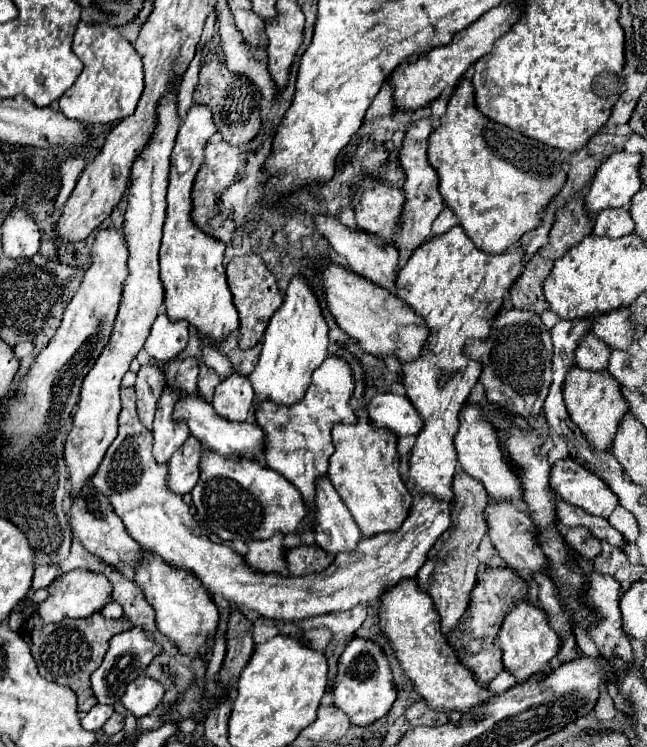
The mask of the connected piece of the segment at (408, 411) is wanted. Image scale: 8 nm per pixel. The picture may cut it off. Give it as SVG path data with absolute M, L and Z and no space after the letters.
M376 394L366 404L366 412L374 428L388 428L396 436L416 436L422 430L422 418L406 396Z

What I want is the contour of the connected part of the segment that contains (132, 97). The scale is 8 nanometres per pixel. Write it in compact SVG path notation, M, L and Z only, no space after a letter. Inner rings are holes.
M80 22L74 34L72 50L82 60L84 70L74 86L58 100L60 112L66 118L74 118L86 124L108 124L128 118L136 110L144 90L142 60L136 54L134 46L108 24Z

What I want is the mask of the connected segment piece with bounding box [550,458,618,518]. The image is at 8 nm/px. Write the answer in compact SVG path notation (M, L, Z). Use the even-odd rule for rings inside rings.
M562 458L552 466L550 486L564 502L594 516L608 518L618 506L616 494L604 484L604 480L572 458Z

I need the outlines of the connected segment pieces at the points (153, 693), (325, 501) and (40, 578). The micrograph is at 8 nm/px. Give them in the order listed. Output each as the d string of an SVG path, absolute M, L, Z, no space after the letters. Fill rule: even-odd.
M138 676L132 684L128 684L124 696L120 702L128 712L132 712L136 718L150 714L162 700L164 686L148 676Z
M326 476L316 484L316 522L316 544L322 550L328 554L356 550L360 542L360 530Z
M44 564L38 566L34 572L34 580L32 580L32 590L36 588L46 588L58 574L58 566L56 564Z

